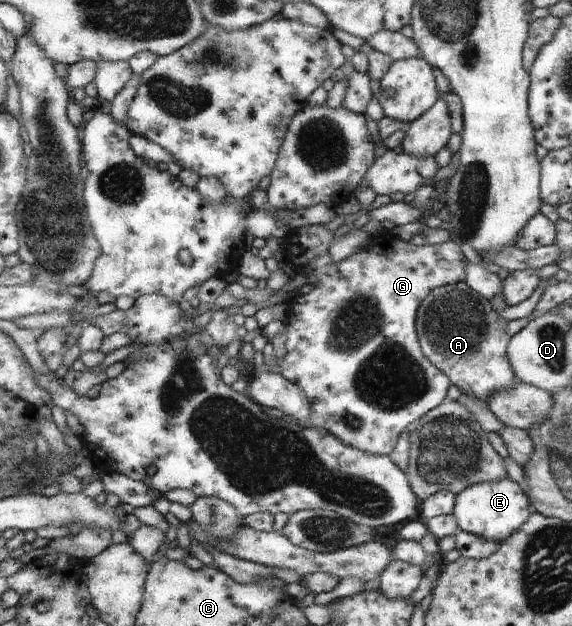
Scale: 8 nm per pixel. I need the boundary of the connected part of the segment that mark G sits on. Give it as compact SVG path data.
M317 224L314 226L305 226L303 230L292 231L289 238L285 239L286 243L281 248L284 259L294 268L297 273L305 273L309 277L307 283L313 285L311 293L303 295L303 299L299 299L293 305L293 313L286 314L286 324L288 336L285 341L286 356L280 363L283 374L289 381L300 385L307 394L308 400L311 404L312 414L310 415L310 422L313 428L325 430L330 434L336 435L343 440L347 445L360 449L365 453L377 454L378 456L387 456L387 454L395 447L395 442L401 431L404 431L413 421L424 416L429 410L437 407L446 397L445 392L447 387L451 384L448 377L441 373L436 367L433 367L427 361L427 358L420 352L417 336L414 328L415 312L419 307L419 303L424 299L429 290L433 288L444 286L445 284L455 284L459 277L464 277L463 260L461 252L456 243L453 241L443 242L442 244L423 244L422 246L405 245L405 251L393 251L393 247L389 245L379 245L375 247L370 241L366 247L356 254L345 258L345 261L333 261L331 253L329 253L329 245L333 242L333 233L335 231L335 224L327 227L325 224Z

